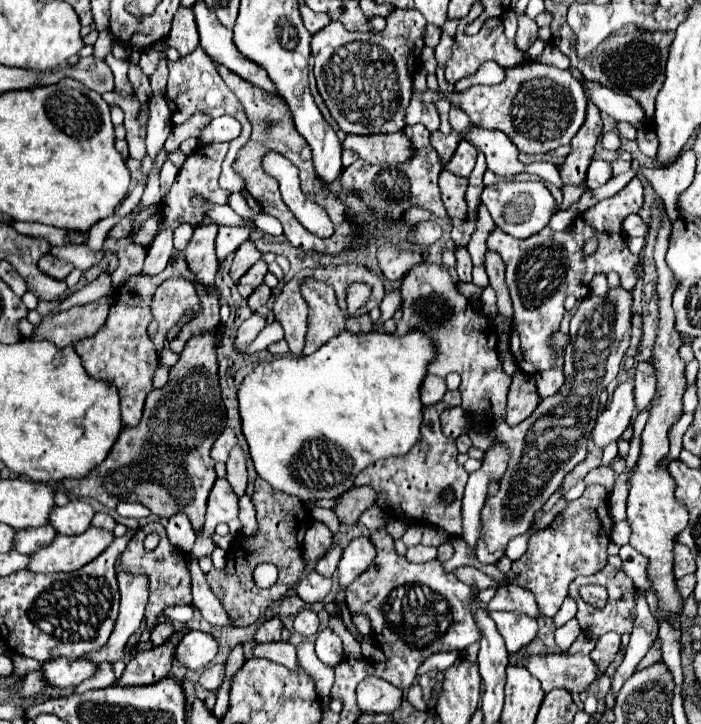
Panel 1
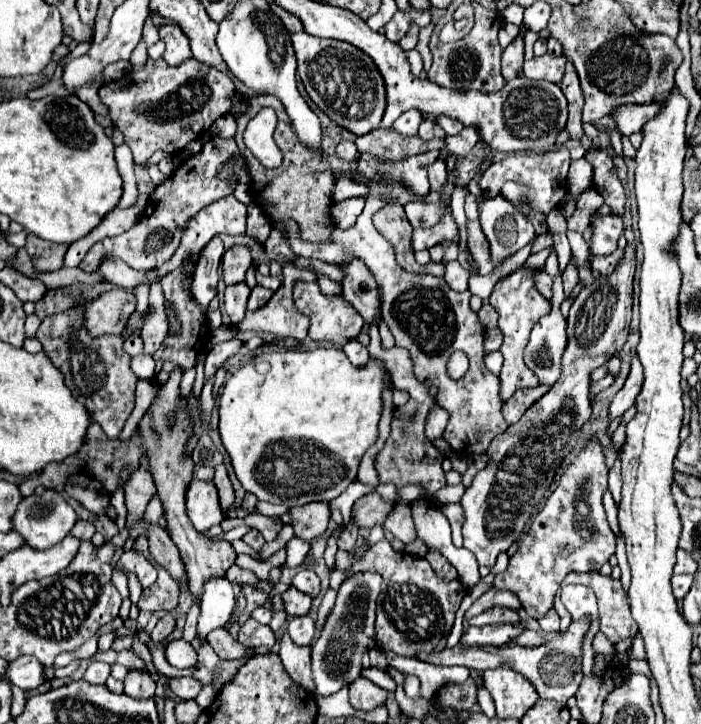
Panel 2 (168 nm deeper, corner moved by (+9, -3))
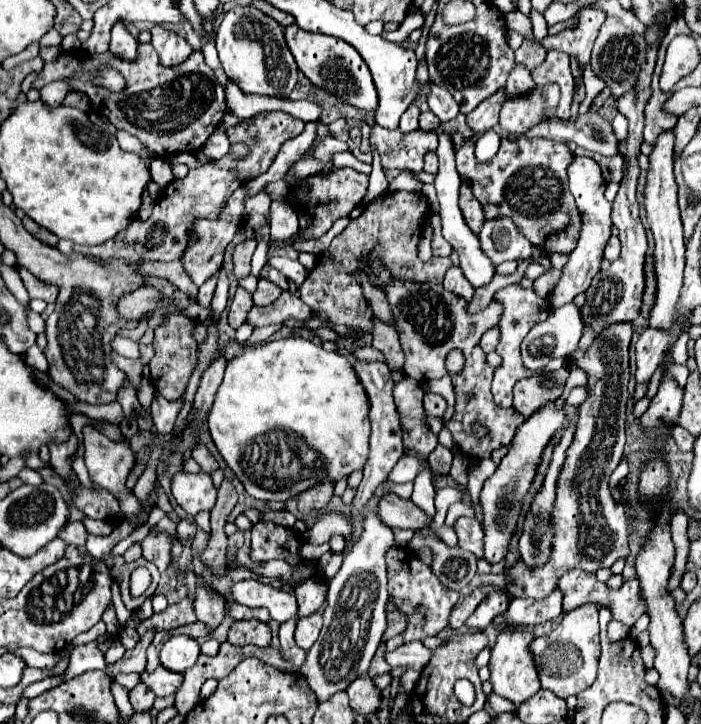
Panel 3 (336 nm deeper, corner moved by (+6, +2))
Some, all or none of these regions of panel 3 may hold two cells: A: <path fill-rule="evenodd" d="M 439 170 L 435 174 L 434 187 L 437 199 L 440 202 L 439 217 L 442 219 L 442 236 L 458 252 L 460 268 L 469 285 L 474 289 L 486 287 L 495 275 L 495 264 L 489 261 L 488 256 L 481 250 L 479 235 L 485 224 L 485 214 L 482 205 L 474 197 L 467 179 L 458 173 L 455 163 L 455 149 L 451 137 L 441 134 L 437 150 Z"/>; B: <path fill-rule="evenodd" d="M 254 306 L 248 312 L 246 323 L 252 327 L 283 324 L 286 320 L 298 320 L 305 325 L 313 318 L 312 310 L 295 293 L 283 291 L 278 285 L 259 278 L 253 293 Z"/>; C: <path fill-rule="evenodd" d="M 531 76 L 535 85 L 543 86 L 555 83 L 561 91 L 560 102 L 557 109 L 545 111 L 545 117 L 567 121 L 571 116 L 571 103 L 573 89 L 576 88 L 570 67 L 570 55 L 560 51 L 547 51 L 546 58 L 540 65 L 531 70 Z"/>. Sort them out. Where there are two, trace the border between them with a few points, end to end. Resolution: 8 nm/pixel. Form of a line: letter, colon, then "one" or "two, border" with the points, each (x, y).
A: two, border (461, 175), (458, 204), (465, 224), (478, 235)
B: two, border (282, 290), (279, 296), (268, 305), (254, 305)
C: one

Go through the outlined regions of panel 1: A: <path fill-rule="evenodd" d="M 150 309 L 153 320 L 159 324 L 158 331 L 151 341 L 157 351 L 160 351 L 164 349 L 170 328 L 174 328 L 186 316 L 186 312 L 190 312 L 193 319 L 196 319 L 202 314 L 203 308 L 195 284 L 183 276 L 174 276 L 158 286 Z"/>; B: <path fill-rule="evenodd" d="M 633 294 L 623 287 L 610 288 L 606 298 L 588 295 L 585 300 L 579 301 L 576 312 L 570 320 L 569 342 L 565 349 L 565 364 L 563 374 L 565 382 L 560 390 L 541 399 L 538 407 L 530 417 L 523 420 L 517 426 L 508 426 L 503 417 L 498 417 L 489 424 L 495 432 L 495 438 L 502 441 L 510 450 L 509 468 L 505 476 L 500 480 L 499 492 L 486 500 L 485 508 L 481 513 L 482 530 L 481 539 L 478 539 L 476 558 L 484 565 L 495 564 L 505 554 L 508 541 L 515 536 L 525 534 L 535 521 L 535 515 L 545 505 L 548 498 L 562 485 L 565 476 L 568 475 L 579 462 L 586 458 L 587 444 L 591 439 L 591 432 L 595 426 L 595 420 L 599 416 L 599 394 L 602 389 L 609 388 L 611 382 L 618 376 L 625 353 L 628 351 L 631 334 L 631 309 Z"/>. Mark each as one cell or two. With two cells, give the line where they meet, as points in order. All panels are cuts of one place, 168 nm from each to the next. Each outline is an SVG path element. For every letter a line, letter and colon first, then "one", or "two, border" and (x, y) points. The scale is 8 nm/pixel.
A: one
B: one

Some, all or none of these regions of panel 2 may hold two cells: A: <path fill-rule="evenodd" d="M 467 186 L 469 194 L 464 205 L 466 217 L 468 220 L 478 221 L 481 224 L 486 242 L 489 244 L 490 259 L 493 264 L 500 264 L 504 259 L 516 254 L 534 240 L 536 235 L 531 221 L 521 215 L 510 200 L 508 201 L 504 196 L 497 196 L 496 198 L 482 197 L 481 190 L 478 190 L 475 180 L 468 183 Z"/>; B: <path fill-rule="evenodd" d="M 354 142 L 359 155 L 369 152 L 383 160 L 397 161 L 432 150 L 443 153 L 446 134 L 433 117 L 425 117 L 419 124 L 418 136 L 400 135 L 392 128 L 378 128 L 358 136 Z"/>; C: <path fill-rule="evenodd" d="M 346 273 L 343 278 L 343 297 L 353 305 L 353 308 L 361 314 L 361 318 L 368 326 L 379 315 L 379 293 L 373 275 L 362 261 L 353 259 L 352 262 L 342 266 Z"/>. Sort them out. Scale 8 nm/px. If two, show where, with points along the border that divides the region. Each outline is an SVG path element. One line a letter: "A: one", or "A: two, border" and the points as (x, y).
A: two, border (469, 194), (475, 198), (477, 203), (478, 220)
B: two, border (417, 136), (425, 140), (432, 138), (445, 139)
C: one

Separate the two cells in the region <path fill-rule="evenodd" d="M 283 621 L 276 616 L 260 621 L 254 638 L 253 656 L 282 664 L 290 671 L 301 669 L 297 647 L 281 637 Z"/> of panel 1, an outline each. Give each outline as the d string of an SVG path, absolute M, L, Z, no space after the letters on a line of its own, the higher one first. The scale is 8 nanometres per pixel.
M279 616L261 620L260 627L255 633L254 644L275 643L282 639L282 624L283 621Z
M280 639L275 643L255 644L253 656L271 660L282 664L290 671L298 671L301 669L300 661L298 661L297 647L290 644L287 639Z

